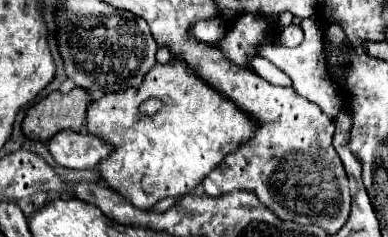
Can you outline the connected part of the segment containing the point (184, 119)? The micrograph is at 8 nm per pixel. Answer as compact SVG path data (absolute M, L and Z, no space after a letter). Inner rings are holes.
M172 58L166 66L156 64L148 72L148 78L144 78L144 86L136 90L106 94L104 98L94 100L88 108L86 128L88 132L98 134L100 138L116 146L116 150L108 158L104 158L104 162L100 162L98 166L102 180L106 180L112 190L120 192L120 196L130 200L136 208L148 210L162 198L168 198L168 196L176 198L176 196L190 194L228 154L236 152L238 146L246 144L256 134L258 122L250 114L246 114L236 102L232 102L228 96L216 92L210 84L206 84L196 74L196 70L190 70L190 66L184 60ZM148 98L162 100L162 108L158 110L158 114L148 116L140 112L140 104L146 102Z

